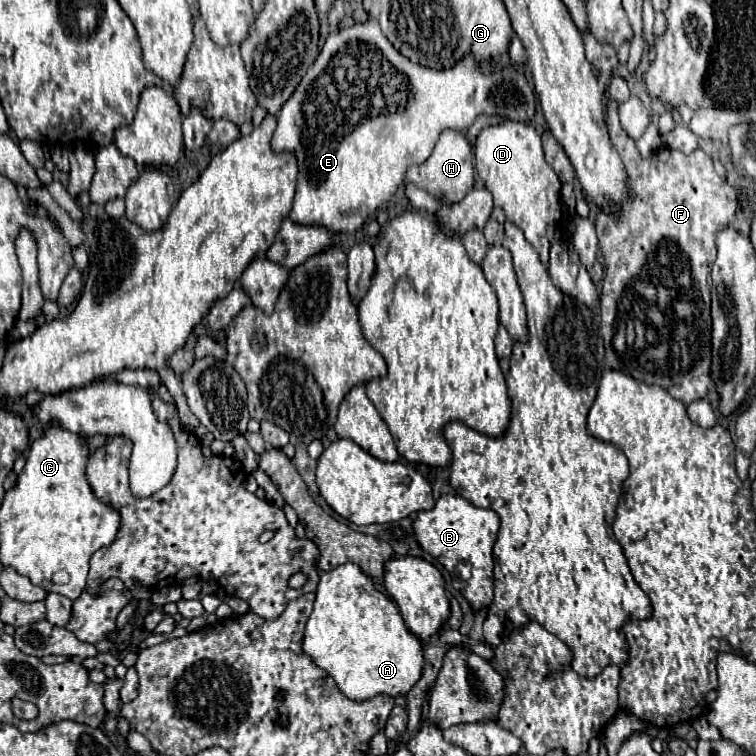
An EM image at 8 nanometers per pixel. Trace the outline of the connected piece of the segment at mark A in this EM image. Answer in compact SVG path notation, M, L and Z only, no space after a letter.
M355 563L339 565L337 569L321 575L315 607L305 627L303 651L319 669L327 671L333 677L337 689L353 701L365 701L381 693L391 697L405 695L419 681L419 675L423 671L423 653L419 639L405 627L397 605L385 593L377 591L373 579L365 575Z

